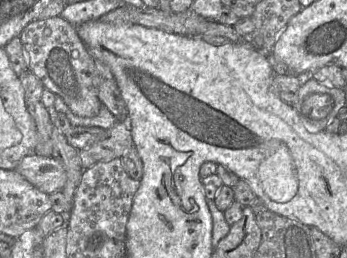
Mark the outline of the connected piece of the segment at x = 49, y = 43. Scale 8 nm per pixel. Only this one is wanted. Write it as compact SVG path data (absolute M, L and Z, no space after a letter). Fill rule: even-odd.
M61 16L36 19L22 30L19 37L28 59L28 68L42 81L44 88L60 96L74 114L95 117L102 106L95 64L76 27Z

